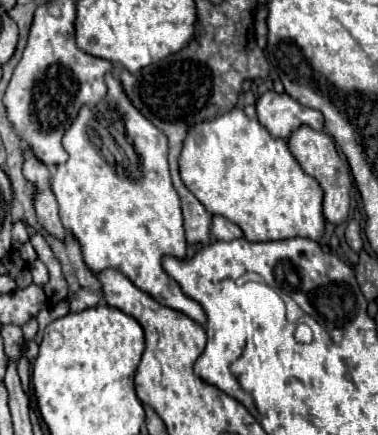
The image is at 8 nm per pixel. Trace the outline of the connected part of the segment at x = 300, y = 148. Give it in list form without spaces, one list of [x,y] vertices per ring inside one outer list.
[[[300,127],[290,139],[288,139],[288,147],[292,151],[292,155],[296,157],[296,161],[300,163],[302,171],[312,175],[322,191],[324,191],[324,201],[322,201],[322,215],[328,223],[340,225],[346,221],[348,211],[350,211],[350,189],[352,189],[352,179],[350,179],[350,167],[348,161],[340,159],[338,151],[336,151],[336,143],[330,135],[322,133],[322,131],[314,131],[310,127]]]

